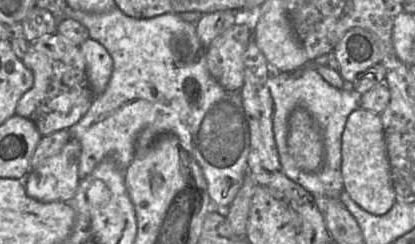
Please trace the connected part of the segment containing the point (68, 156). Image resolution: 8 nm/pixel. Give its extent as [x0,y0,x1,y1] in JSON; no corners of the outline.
[24,138,80,203]

